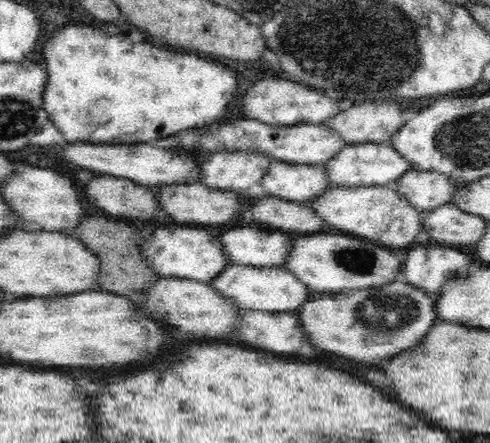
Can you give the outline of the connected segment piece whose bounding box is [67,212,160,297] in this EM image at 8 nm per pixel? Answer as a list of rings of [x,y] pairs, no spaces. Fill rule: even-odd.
[[[89,212],[80,218],[79,226],[67,233],[71,238],[78,240],[84,247],[95,254],[99,259],[97,286],[100,291],[113,293],[116,296],[130,297],[143,289],[148,289],[160,276],[146,263],[139,254],[136,245],[141,240],[139,232],[124,224],[117,224],[113,219],[106,219],[99,213]]]

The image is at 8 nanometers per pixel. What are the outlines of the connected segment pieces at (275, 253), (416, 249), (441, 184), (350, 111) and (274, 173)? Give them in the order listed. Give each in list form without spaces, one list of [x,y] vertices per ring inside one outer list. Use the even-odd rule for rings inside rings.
[[[259,226],[234,227],[217,236],[227,262],[259,267],[281,266],[289,256],[292,237]]]
[[[415,245],[403,251],[406,252],[406,258],[401,262],[399,278],[424,290],[434,300],[440,295],[446,280],[468,274],[474,262],[474,258],[457,250],[455,246],[429,248]]]
[[[410,169],[389,184],[400,197],[410,201],[417,211],[426,212],[448,205],[454,194],[454,180],[438,172]]]
[[[368,104],[340,110],[321,124],[340,134],[344,144],[386,143],[406,122],[398,104]]]
[[[274,160],[259,184],[263,194],[301,204],[330,188],[322,163],[307,165]]]

